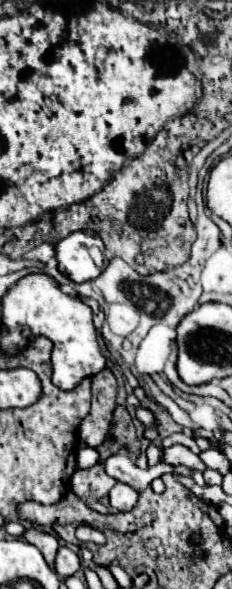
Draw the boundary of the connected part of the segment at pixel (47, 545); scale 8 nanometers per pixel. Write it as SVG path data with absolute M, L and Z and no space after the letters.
M27 529L27 533L23 537L25 537L27 543L35 545L43 553L47 565L55 571L55 555L57 555L57 549L59 549L57 537L49 535L49 533L43 533L43 531L37 531L37 529Z

